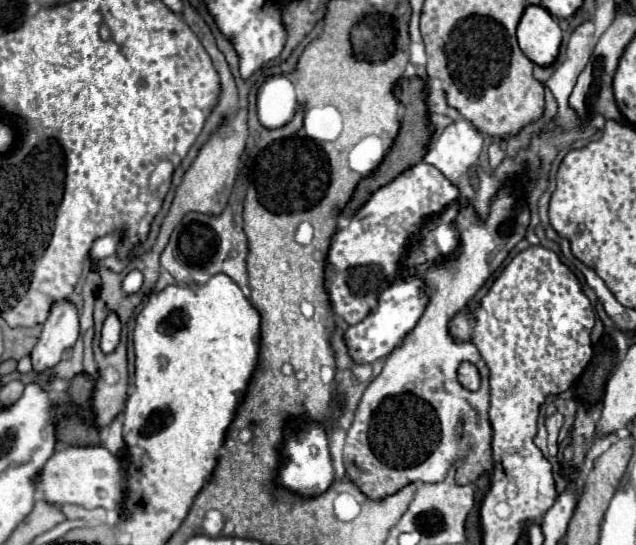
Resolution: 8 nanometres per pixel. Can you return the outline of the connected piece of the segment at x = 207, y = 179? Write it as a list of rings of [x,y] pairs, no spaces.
[[[215,33],[215,41],[217,41],[217,47],[223,51],[223,55],[225,55],[225,59],[227,59],[227,63],[229,63],[229,67],[231,67],[231,71],[233,71],[233,77],[235,77],[235,81],[237,81],[237,87],[239,87],[239,113],[233,117],[235,135],[223,139],[221,135],[213,133],[213,135],[209,137],[209,141],[201,147],[199,155],[197,155],[195,161],[191,163],[191,167],[185,171],[181,185],[177,187],[175,199],[173,199],[173,203],[171,203],[171,209],[169,209],[169,213],[165,215],[165,219],[163,219],[163,223],[161,223],[161,227],[159,227],[159,235],[157,235],[155,245],[151,247],[151,251],[143,253],[141,257],[135,257],[135,259],[125,267],[125,271],[139,269],[139,271],[143,273],[145,279],[143,279],[143,285],[141,285],[141,289],[139,289],[141,297],[147,295],[147,293],[151,293],[151,287],[155,287],[157,277],[159,277],[159,255],[161,255],[161,251],[165,249],[171,231],[175,229],[175,225],[179,225],[179,221],[183,219],[183,215],[185,215],[187,211],[221,213],[221,211],[225,209],[227,199],[229,199],[229,193],[231,193],[229,189],[233,187],[233,181],[235,181],[235,175],[237,175],[239,157],[241,157],[241,153],[243,153],[243,149],[245,149],[245,141],[247,141],[247,95],[249,95],[251,85],[255,83],[255,75],[253,75],[249,81],[243,81],[243,79],[239,77],[239,69],[237,69],[237,63],[239,63],[239,61],[237,61],[237,55],[235,55],[231,43],[229,43],[225,37],[217,35],[217,33]]]

